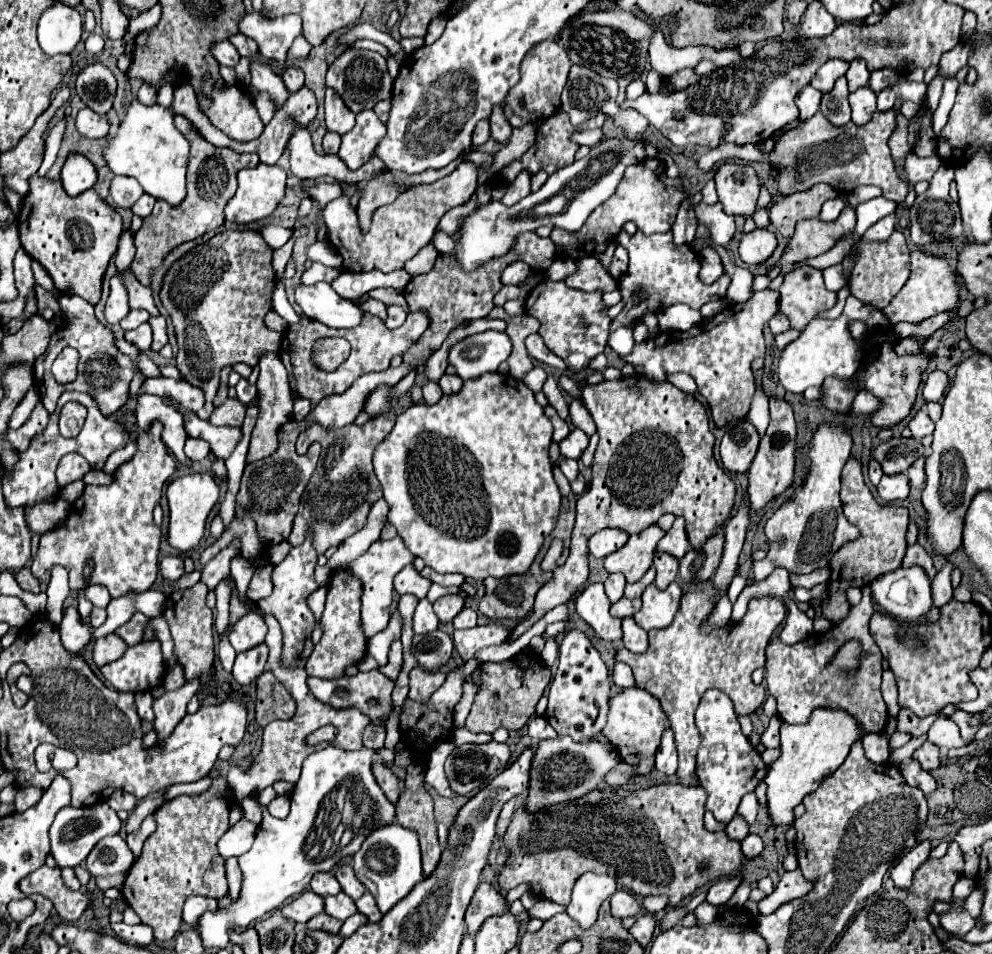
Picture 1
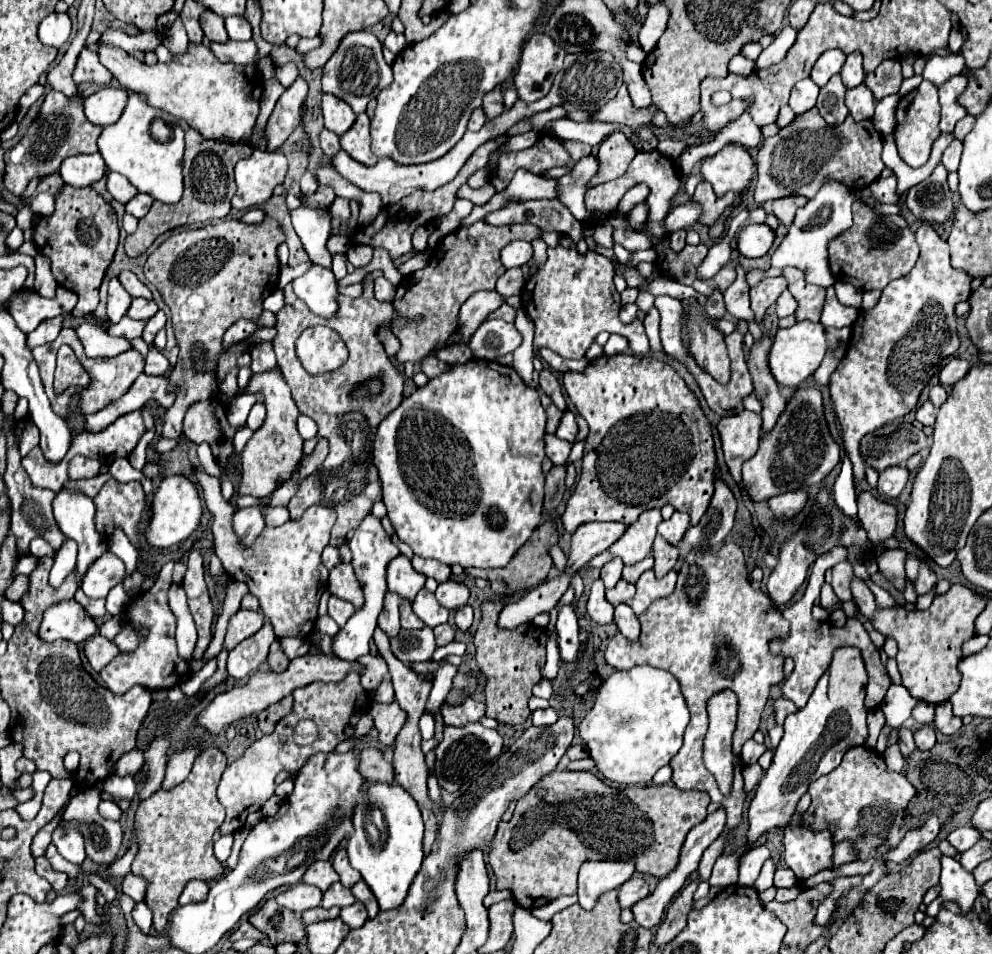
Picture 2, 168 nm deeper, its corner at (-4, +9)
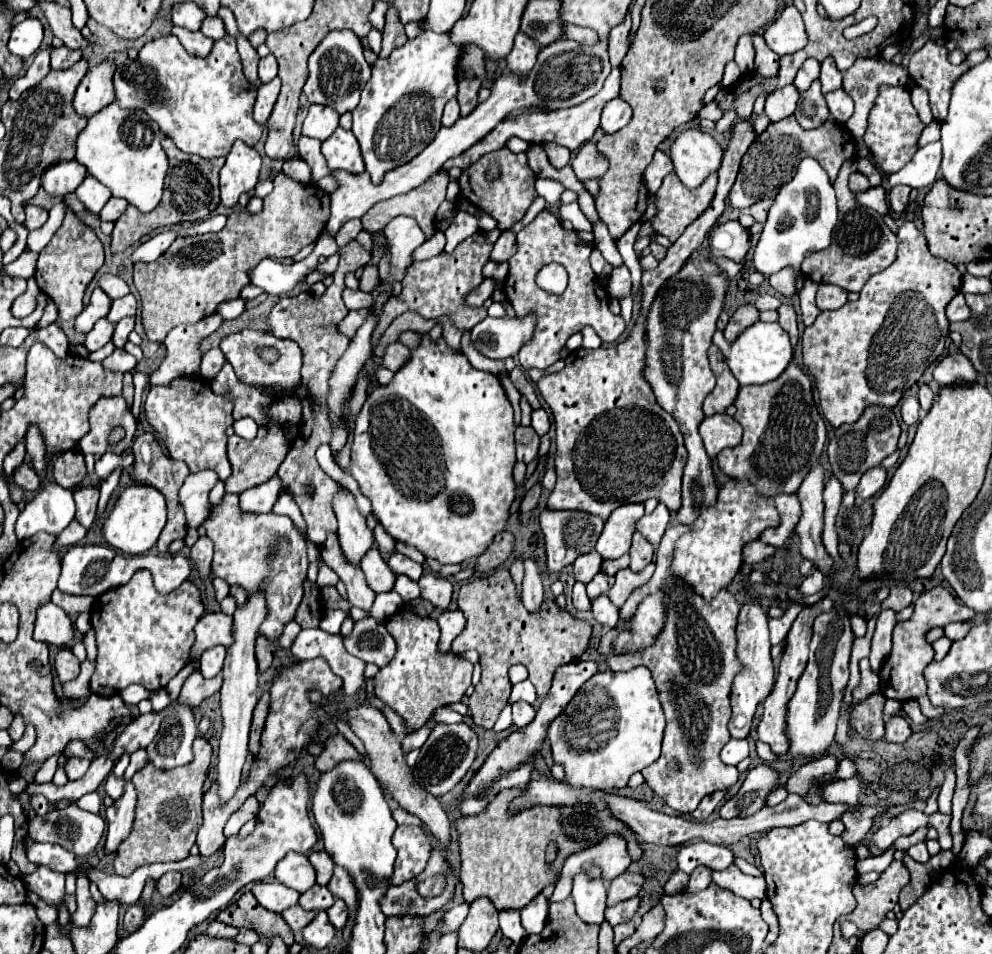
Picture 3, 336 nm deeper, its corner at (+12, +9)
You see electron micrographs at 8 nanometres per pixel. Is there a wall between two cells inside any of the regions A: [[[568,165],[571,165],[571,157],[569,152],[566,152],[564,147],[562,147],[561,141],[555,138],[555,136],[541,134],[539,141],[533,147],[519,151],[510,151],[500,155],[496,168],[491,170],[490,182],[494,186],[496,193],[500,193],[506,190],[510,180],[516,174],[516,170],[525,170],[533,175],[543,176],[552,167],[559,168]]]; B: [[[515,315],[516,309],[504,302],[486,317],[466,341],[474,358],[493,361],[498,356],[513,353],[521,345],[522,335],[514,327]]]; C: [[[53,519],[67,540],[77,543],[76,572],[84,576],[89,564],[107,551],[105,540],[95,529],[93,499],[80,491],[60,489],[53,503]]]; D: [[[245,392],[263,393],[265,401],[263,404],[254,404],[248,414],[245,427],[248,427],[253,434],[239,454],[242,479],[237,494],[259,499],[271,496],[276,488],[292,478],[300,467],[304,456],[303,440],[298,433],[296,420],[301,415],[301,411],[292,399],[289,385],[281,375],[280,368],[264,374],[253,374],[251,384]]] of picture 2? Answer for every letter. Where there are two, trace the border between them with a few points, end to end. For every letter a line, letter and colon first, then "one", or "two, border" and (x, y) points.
A: one
B: two, border (486, 320), (501, 317), (513, 323)
C: one
D: two, border (263, 403), (266, 411), (263, 423), (253, 432)

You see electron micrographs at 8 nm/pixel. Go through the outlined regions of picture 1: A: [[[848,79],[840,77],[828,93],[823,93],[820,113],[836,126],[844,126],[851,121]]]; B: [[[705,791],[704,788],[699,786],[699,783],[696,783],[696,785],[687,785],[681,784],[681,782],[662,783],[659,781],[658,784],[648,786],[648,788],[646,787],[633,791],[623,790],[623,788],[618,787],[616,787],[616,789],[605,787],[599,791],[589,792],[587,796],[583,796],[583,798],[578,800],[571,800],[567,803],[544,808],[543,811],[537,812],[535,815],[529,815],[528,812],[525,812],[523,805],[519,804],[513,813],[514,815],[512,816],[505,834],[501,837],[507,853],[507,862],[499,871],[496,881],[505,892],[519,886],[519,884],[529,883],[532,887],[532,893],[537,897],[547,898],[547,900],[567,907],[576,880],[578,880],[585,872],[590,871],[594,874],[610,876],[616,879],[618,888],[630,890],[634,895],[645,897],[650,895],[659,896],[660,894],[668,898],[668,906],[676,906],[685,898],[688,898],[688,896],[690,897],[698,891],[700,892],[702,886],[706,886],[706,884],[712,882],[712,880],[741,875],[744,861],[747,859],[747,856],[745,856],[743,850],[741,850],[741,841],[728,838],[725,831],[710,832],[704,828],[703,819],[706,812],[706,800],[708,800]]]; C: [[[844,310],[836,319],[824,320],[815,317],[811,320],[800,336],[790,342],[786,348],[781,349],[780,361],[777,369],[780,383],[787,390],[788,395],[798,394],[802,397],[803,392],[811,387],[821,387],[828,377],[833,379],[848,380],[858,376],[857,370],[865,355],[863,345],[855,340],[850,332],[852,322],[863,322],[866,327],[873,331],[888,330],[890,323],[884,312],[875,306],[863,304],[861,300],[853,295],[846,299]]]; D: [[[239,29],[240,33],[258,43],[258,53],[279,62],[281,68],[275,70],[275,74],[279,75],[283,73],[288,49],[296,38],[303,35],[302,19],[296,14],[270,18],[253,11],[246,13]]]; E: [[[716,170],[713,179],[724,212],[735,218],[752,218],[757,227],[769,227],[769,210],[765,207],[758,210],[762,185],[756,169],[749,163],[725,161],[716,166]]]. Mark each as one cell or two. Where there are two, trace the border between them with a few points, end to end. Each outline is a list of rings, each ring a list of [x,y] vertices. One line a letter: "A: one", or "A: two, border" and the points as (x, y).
A: one
B: one
C: one
D: one
E: one

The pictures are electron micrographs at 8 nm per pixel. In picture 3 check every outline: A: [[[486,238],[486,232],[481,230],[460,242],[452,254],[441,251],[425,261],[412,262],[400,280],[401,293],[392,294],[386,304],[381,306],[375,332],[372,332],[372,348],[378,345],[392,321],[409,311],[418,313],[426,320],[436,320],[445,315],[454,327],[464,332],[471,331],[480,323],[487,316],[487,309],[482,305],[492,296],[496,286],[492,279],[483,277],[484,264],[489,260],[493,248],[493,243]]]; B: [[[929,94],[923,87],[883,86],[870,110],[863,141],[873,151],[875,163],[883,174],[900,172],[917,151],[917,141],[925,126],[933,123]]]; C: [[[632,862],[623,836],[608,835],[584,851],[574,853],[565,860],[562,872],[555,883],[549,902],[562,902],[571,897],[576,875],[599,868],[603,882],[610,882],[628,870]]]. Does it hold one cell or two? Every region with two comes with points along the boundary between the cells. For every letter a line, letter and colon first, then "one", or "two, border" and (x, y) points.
A: two, border (484, 279), (463, 297), (470, 306), (482, 307)
B: two, border (911, 88), (911, 104), (924, 126)
C: one

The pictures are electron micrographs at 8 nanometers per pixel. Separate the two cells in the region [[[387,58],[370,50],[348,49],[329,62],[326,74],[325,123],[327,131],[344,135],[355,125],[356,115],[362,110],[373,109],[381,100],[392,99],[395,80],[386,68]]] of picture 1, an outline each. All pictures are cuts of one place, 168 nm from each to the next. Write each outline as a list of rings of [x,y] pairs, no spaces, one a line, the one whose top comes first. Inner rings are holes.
[[[346,48],[330,60],[326,86],[336,90],[346,106],[354,112],[354,115],[358,115],[362,110],[373,109],[374,105],[381,100],[392,99],[395,80],[388,73],[386,64],[387,58],[378,52]]]
[[[327,87],[325,92],[325,123],[327,131],[344,135],[355,125],[354,112],[346,106],[336,90]]]

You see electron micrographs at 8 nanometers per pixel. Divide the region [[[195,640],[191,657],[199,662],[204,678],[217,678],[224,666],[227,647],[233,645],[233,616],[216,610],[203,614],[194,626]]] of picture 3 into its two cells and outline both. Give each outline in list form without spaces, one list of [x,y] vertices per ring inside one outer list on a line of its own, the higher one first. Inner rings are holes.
[[[216,610],[203,614],[194,626],[195,640],[191,647],[191,657],[199,662],[204,651],[211,647],[233,645],[233,616]]]
[[[216,646],[204,651],[199,660],[199,671],[204,678],[217,678],[224,666],[227,647]]]

